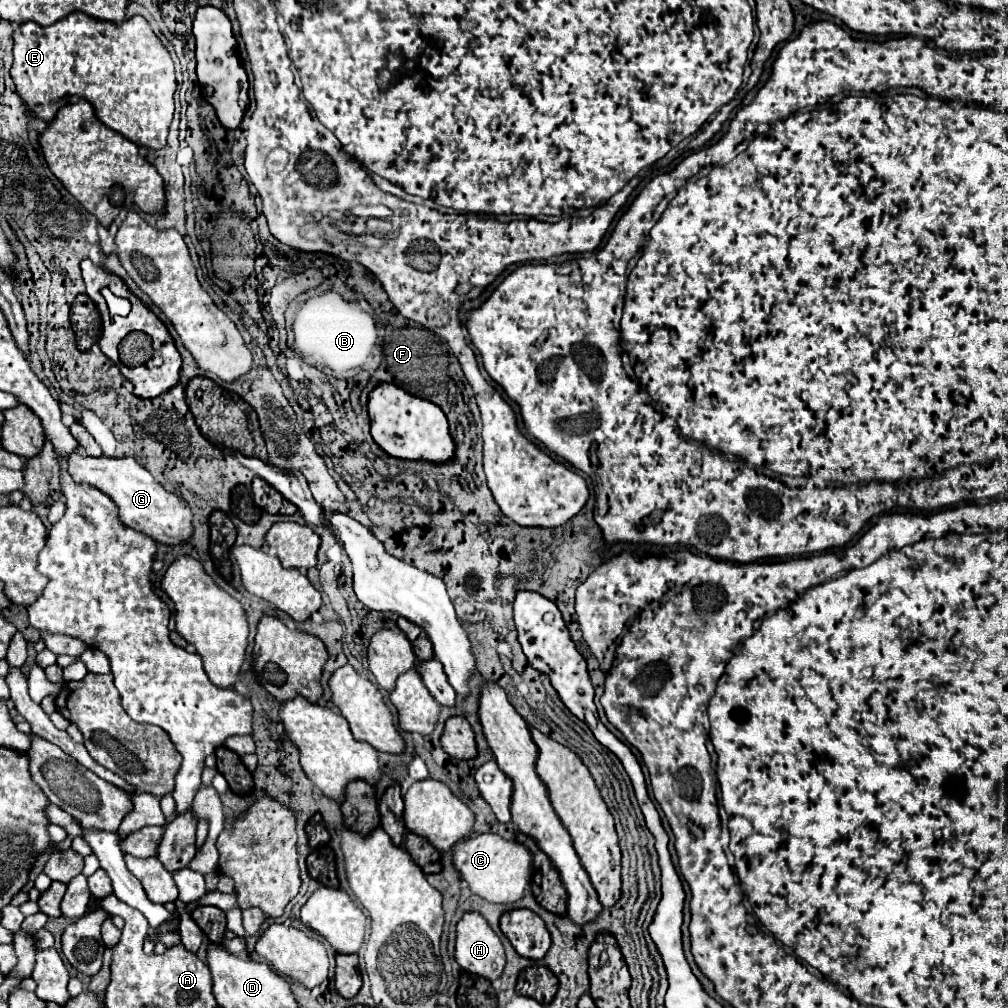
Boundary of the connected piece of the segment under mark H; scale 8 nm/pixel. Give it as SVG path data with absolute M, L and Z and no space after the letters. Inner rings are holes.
M466 912L456 924L456 962L472 974L496 980L504 970L504 948L498 934L478 912Z

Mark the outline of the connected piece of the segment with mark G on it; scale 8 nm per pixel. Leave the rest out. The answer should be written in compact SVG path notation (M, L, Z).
M72 452L68 456L68 474L76 480L76 484L88 484L100 488L106 496L112 498L114 504L118 504L122 524L148 534L156 542L176 546L188 540L188 536L192 534L192 512L184 504L184 500L166 492L152 478L152 474L144 466L140 466L134 458L108 458L108 456L90 458L80 452Z

